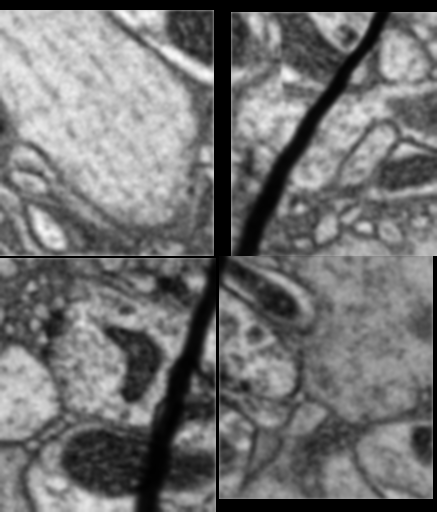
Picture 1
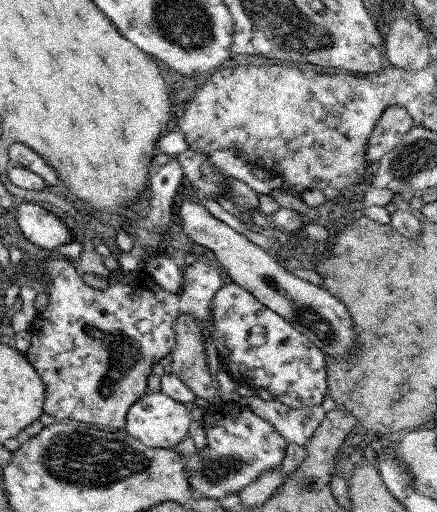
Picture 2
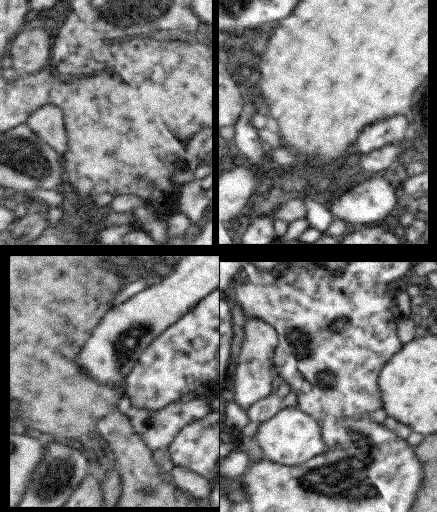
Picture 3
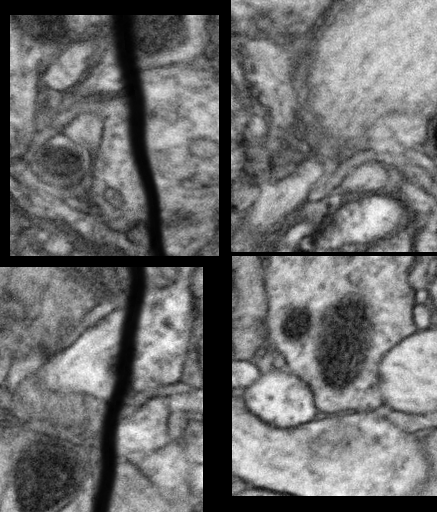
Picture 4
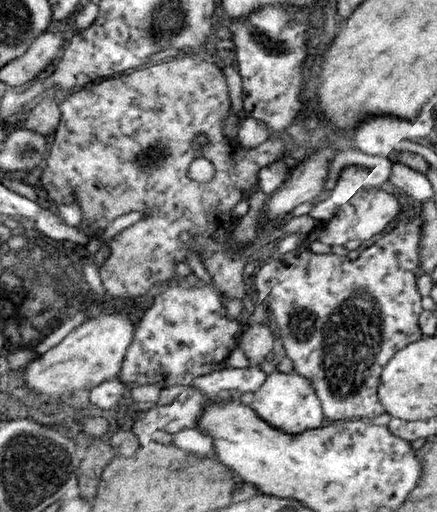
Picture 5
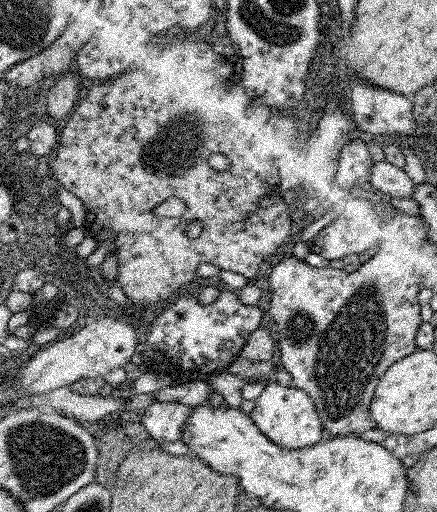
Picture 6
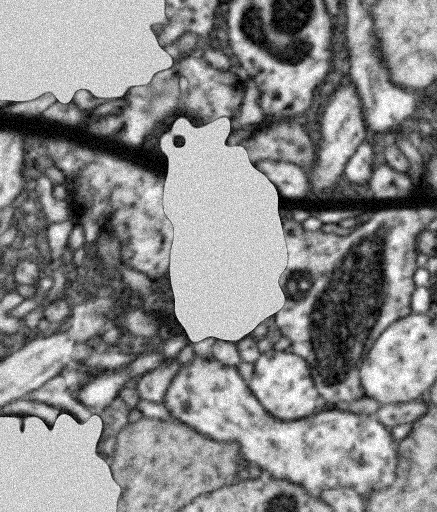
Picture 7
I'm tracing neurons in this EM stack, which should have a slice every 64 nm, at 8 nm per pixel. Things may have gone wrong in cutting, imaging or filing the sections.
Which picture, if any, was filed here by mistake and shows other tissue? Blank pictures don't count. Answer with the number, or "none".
none

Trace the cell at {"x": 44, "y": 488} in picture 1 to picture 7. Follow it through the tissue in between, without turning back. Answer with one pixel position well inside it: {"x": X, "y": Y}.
{"x": 336, "y": 448}

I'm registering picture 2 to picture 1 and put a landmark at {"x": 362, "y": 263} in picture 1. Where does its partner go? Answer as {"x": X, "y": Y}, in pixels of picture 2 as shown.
{"x": 387, "y": 273}

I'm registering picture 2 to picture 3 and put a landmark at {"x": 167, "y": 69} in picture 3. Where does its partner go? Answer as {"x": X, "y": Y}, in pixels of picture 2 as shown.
{"x": 253, "y": 93}

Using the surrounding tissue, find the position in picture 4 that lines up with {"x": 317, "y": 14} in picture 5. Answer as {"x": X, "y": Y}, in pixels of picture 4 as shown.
{"x": 324, "y": 0}

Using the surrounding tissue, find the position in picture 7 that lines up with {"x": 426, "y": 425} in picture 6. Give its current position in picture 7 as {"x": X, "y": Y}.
{"x": 424, "y": 393}

